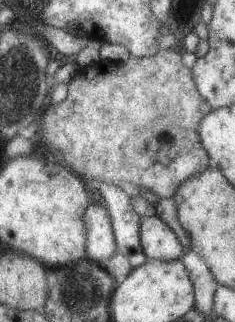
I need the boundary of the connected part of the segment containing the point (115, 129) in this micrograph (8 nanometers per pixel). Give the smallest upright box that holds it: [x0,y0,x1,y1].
[37,49,213,198]

